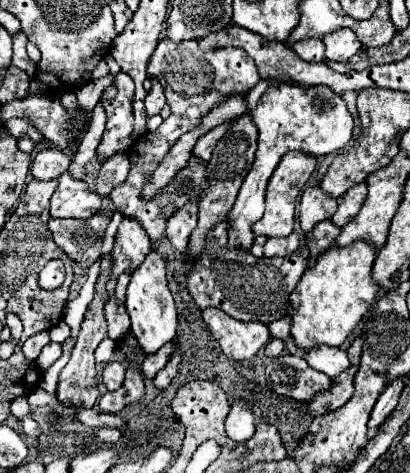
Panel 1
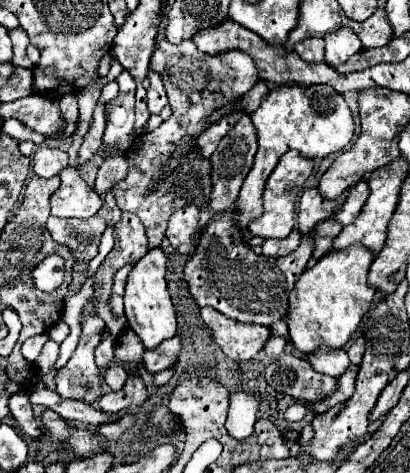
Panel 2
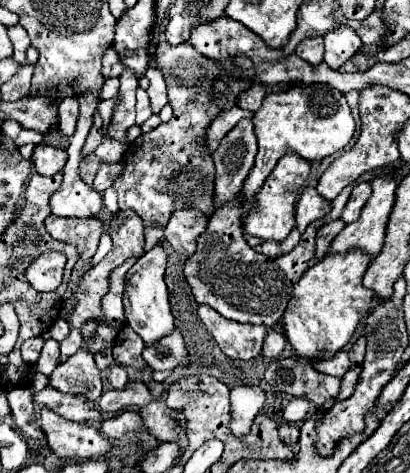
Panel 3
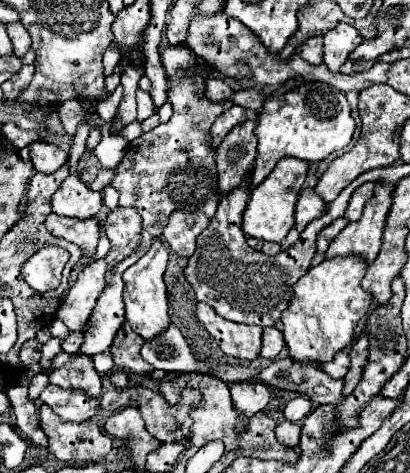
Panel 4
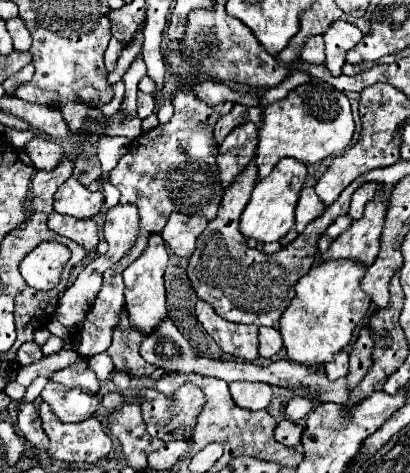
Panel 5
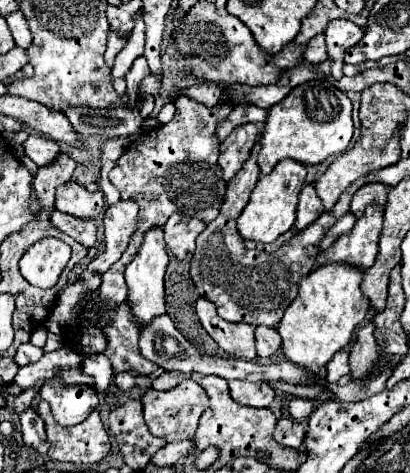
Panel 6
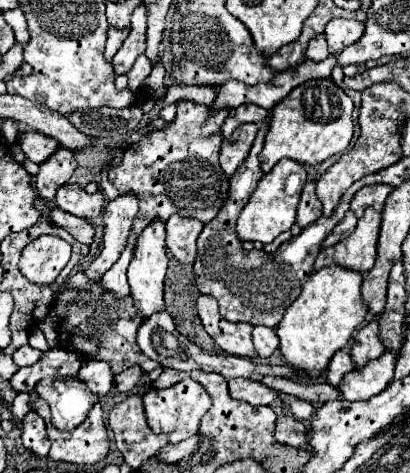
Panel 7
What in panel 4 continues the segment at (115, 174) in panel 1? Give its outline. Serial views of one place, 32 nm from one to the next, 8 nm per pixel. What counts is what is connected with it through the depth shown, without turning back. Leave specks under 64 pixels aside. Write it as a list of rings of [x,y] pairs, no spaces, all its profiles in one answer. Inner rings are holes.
[[[102,168],[102,170],[98,172],[98,176],[96,176],[96,180],[90,184],[90,188],[102,192],[102,190],[112,182],[112,178],[114,178],[114,170],[112,170],[112,168]]]

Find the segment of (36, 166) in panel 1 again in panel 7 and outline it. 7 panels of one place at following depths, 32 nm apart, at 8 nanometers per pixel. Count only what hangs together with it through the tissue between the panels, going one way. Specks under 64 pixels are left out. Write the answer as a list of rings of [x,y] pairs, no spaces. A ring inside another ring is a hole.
[[[24,132],[24,138],[20,140],[20,148],[26,154],[26,158],[30,158],[36,164],[44,164],[44,160],[48,160],[52,152],[56,152],[56,146],[56,140],[38,132]]]

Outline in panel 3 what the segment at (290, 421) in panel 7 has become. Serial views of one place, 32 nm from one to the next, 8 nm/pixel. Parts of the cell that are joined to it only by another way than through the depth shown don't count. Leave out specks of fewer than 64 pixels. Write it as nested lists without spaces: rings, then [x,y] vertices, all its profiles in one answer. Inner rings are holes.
[[[284,424],[280,430],[280,440],[284,442],[284,444],[288,444],[288,446],[294,446],[296,442],[298,442],[298,436],[300,436],[300,430],[296,428],[296,426],[292,426],[292,424]]]

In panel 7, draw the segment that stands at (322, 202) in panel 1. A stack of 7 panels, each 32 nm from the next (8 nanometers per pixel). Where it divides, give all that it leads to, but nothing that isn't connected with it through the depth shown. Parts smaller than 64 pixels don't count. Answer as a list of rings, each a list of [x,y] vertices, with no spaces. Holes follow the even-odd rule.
[[[306,182],[302,196],[300,196],[300,204],[298,204],[298,216],[296,216],[296,224],[300,228],[306,228],[308,224],[312,224],[314,220],[318,220],[322,216],[322,204],[314,192],[316,184],[314,182]]]

